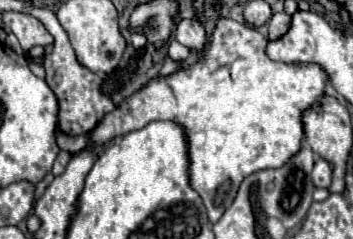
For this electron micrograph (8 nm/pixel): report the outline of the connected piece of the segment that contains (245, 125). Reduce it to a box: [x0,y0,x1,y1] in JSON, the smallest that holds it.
[90,17,328,223]

